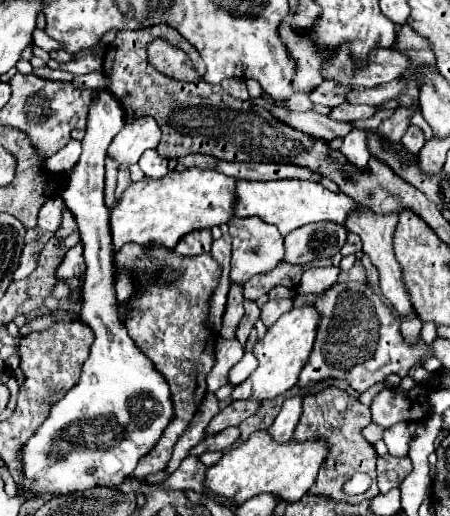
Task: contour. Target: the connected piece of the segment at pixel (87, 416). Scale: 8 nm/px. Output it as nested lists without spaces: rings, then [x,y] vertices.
[[[106,90],[100,92],[88,114],[82,156],[70,170],[68,184],[62,192],[64,206],[72,212],[78,224],[86,258],[82,322],[92,328],[96,340],[90,358],[82,368],[80,382],[50,408],[46,422],[30,436],[30,440],[24,442],[24,480],[16,484],[16,492],[26,500],[42,496],[72,496],[96,486],[118,486],[132,476],[138,460],[156,446],[174,416],[168,384],[150,364],[148,356],[144,356],[134,340],[130,340],[126,326],[118,318],[118,302],[114,296],[112,236],[108,224],[110,210],[104,206],[104,160],[106,148],[122,126],[124,112],[118,100]]]

